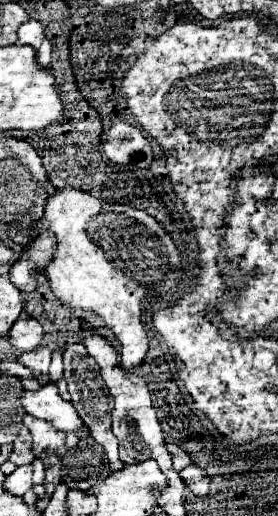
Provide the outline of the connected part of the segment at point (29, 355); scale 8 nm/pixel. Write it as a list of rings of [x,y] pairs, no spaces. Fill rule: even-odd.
[[[39,345],[35,351],[27,351],[17,355],[17,361],[31,369],[31,373],[37,377],[39,385],[45,387],[51,377],[49,377],[49,365],[51,365],[51,349],[45,345]]]

